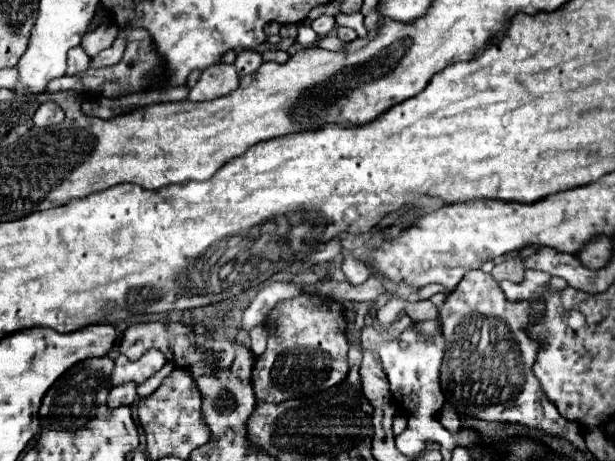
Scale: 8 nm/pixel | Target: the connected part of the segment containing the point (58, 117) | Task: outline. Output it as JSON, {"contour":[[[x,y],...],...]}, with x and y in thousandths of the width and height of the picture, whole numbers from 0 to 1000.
{"contour":[[[75,219],[62,232],[59,249],[55,249],[55,271],[59,275],[85,275],[91,267],[101,267],[104,262],[104,241],[98,228],[85,223],[85,219]]]}

